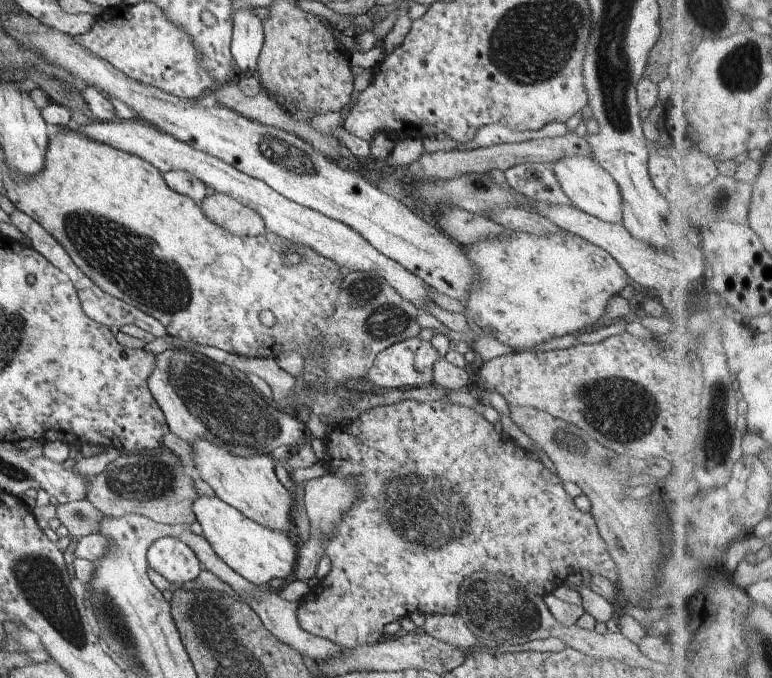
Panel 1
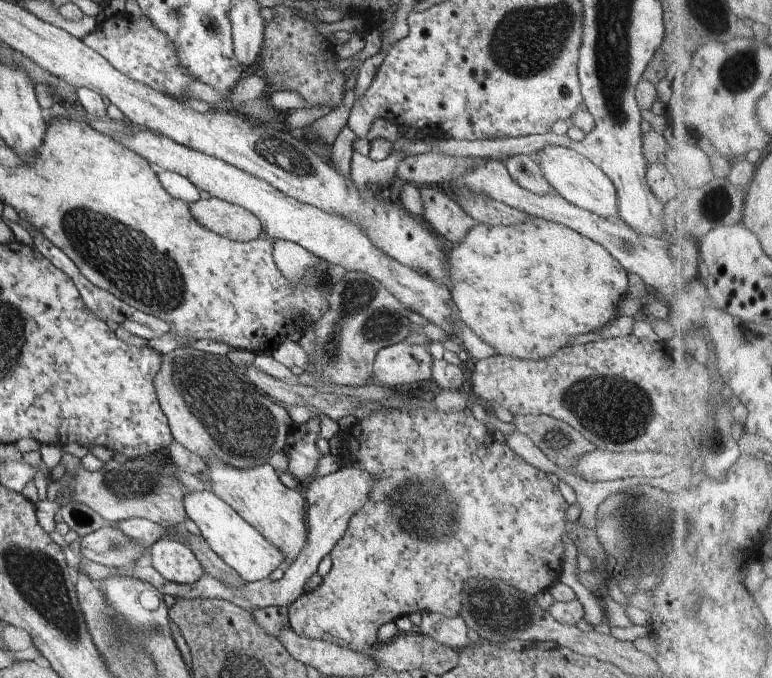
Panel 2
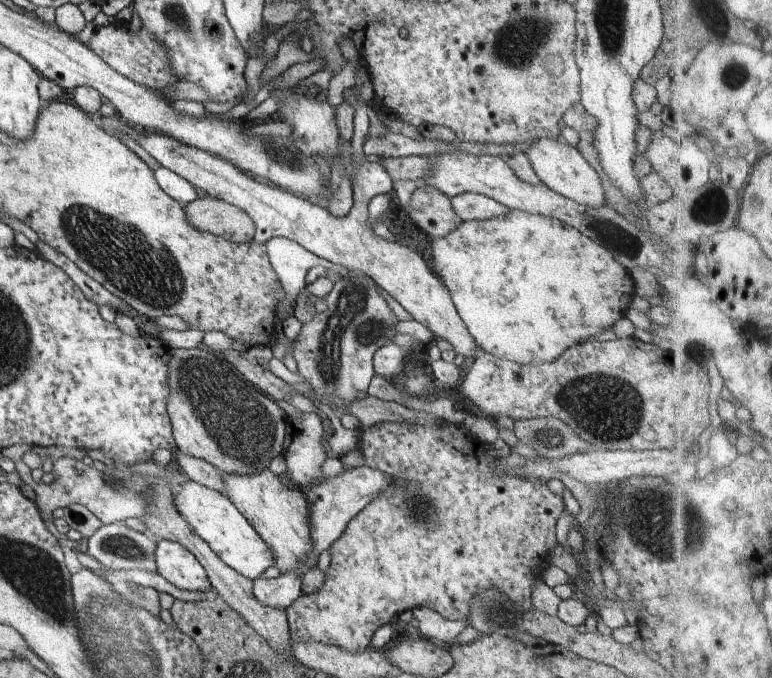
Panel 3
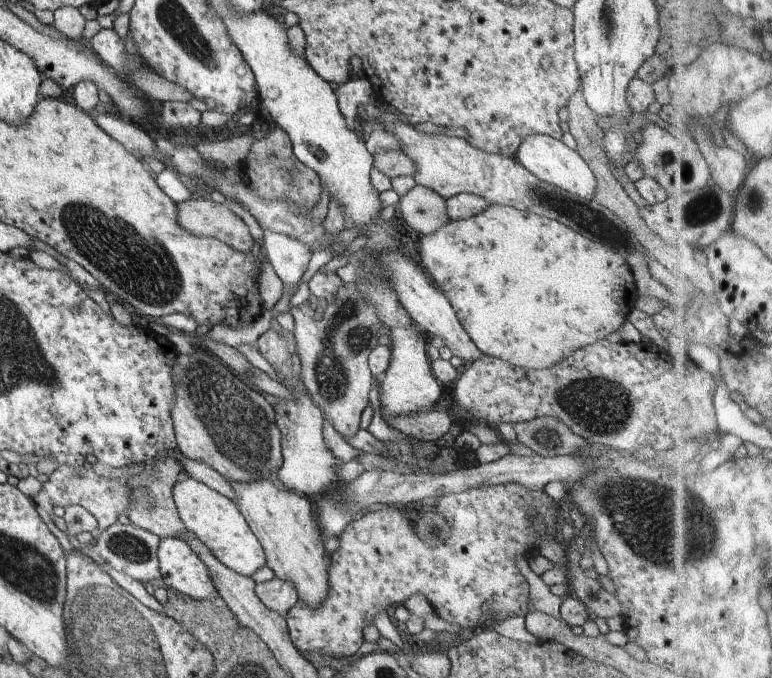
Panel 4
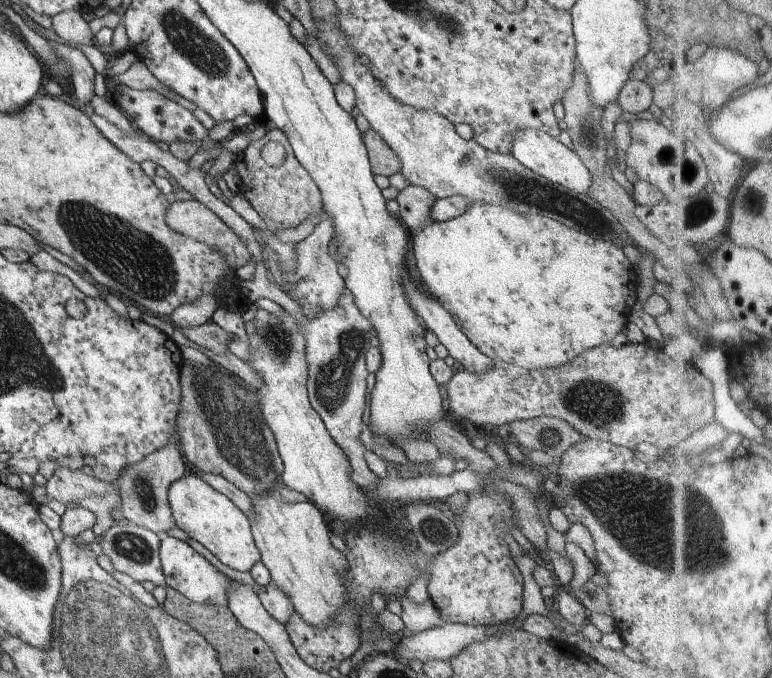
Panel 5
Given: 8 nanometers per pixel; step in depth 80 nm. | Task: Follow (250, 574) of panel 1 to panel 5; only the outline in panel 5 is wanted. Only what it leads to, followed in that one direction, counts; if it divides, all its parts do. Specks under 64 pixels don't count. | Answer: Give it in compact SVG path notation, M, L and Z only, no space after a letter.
M189 470L170 486L170 508L176 527L191 539L202 543L220 562L239 572L250 571L260 561L258 546L251 535L250 521L224 494L207 484L200 475Z

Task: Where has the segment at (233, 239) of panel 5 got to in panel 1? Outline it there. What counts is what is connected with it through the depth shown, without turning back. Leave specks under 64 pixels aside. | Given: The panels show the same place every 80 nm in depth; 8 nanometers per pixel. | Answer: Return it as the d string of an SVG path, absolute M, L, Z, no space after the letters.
M214 193L204 197L199 207L206 218L230 234L239 237L253 237L265 233L265 222L261 214L228 195Z

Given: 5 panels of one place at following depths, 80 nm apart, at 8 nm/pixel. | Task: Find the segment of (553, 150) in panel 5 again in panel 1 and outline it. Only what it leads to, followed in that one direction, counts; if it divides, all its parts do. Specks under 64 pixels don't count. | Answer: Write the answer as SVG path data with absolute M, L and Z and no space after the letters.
M566 155L555 160L549 167L574 207L611 223L623 222L623 200L620 187L612 175L594 159L584 155Z

